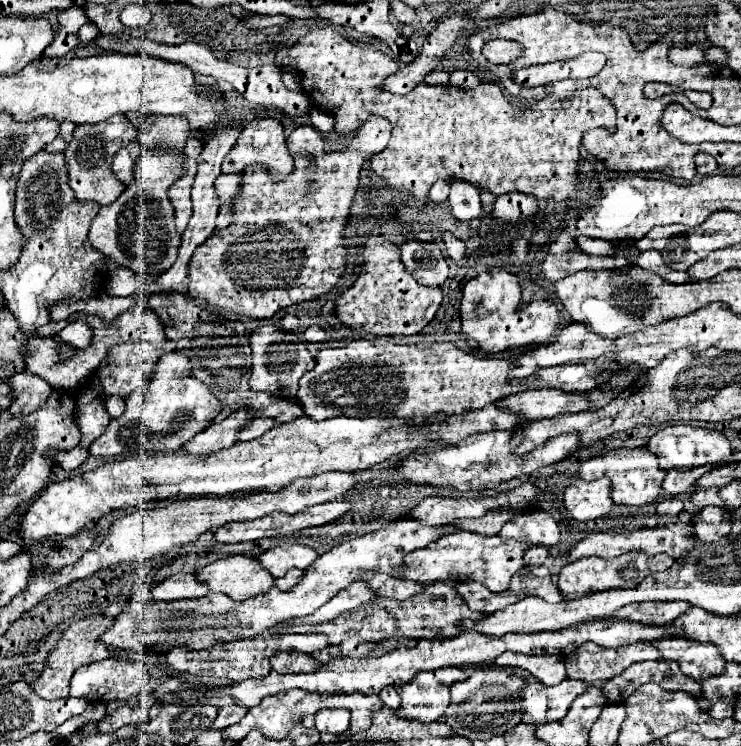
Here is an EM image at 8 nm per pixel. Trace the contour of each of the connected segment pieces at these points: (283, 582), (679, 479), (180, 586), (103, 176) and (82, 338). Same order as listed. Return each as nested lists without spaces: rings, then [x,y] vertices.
[[[291,568],[283,578],[277,578],[277,580],[275,580],[275,586],[287,590],[287,588],[293,588],[301,578],[303,578],[303,572],[301,572],[299,568]]]
[[[711,466],[707,468],[691,468],[691,470],[671,470],[667,472],[663,480],[663,490],[669,492],[671,496],[679,496],[695,486],[695,480],[701,478],[705,472],[709,472]]]
[[[175,574],[161,582],[155,590],[159,590],[159,598],[155,600],[181,600],[181,598],[201,598],[207,596],[207,586],[199,584],[193,574]]]
[[[115,114],[103,120],[101,124],[81,124],[75,128],[73,140],[65,150],[65,158],[69,166],[69,184],[77,200],[95,200],[97,204],[107,206],[119,198],[125,184],[121,184],[113,174],[111,162],[113,156],[135,138],[137,138],[137,128],[123,114]]]
[[[79,318],[79,322],[67,324],[65,330],[59,334],[59,338],[75,348],[87,348],[87,344],[91,342],[91,328],[87,326],[85,318]]]

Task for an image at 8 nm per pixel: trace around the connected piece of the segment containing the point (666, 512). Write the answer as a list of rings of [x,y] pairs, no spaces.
[[[669,498],[669,500],[663,500],[657,504],[655,512],[659,516],[679,516],[683,510],[683,502],[679,498]]]

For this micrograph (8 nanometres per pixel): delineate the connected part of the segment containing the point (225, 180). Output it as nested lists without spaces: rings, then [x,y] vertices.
[[[221,174],[215,180],[215,188],[219,192],[221,198],[221,208],[219,208],[219,222],[217,222],[217,230],[223,230],[227,226],[233,224],[233,198],[241,192],[241,184],[243,184],[243,174]]]

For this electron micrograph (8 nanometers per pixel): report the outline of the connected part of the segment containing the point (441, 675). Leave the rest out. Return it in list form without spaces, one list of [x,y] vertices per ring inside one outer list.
[[[441,668],[435,672],[417,672],[407,684],[395,684],[403,704],[395,712],[401,718],[435,722],[443,716],[453,682],[465,680],[469,674],[463,668]]]

